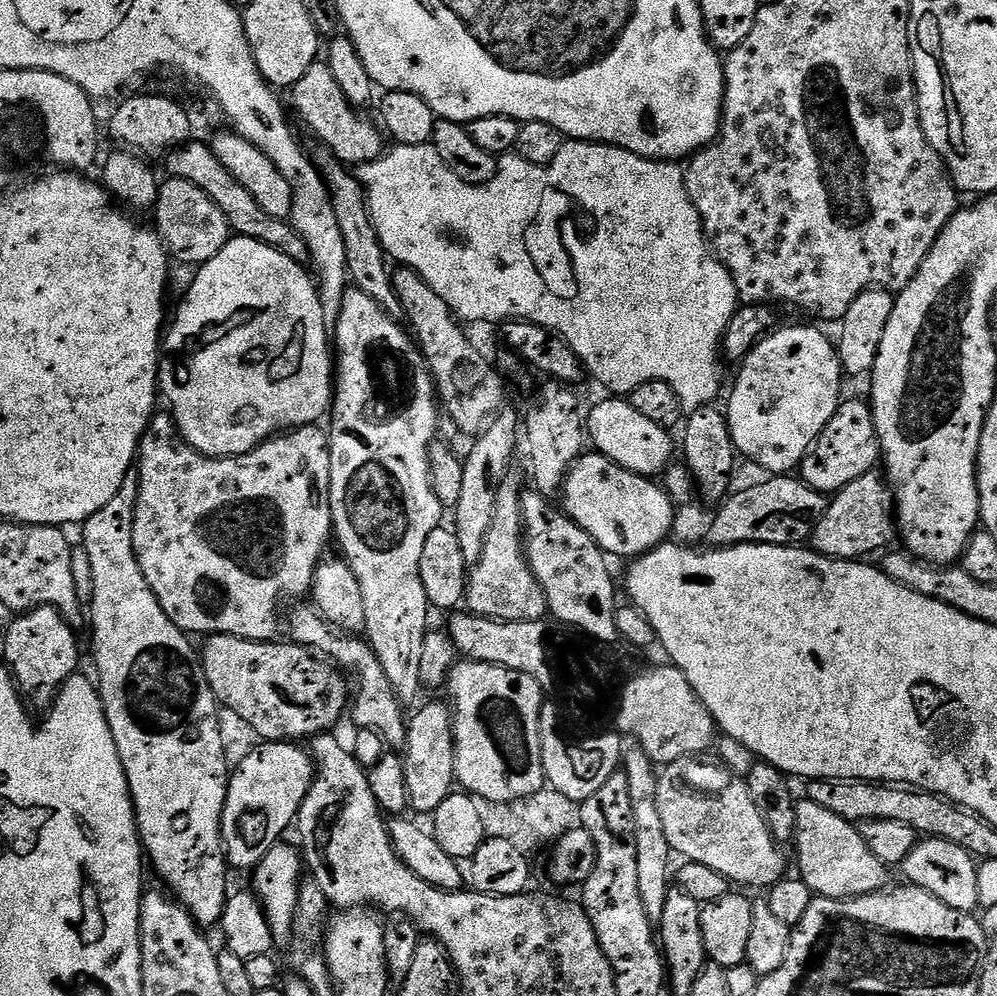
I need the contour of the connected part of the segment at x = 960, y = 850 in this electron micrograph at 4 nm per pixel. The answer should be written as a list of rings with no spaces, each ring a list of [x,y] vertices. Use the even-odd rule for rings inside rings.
[[[921,839],[904,859],[902,871],[909,885],[934,894],[946,906],[959,912],[975,913],[981,907],[978,894],[977,861],[962,846],[945,840]]]

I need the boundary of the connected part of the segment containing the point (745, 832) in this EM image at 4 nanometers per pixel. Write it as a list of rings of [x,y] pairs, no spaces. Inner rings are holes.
[[[689,758],[675,760],[659,773],[658,815],[662,817],[662,827],[666,829],[666,842],[670,842],[673,853],[685,861],[710,866],[718,870],[733,885],[749,884],[752,888],[767,889],[779,880],[785,879],[785,849],[770,834],[754,798],[750,798],[748,781],[743,775],[735,776],[720,764],[703,764],[703,759]]]

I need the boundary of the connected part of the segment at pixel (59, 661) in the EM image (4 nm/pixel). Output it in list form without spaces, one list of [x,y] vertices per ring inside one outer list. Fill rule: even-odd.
[[[49,604],[31,608],[13,620],[16,621],[9,626],[4,636],[3,663],[8,665],[17,685],[25,693],[37,692],[40,695],[33,698],[33,704],[41,710],[47,709],[50,700],[44,696],[51,697],[71,676],[77,675],[80,644],[76,641],[76,632],[68,625],[71,624],[69,617]]]

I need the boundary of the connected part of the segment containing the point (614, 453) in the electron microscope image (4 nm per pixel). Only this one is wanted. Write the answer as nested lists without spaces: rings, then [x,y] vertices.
[[[608,398],[612,400],[604,400],[601,404],[596,404],[592,408],[592,413],[586,416],[586,432],[590,437],[592,444],[597,453],[606,458],[610,458],[618,466],[622,466],[627,472],[637,472],[639,476],[647,476],[656,478],[661,475],[673,463],[672,457],[672,436],[665,425],[658,422],[650,422],[650,418],[642,418],[642,414],[638,414],[638,410],[634,410],[634,406],[629,404],[624,398]]]

